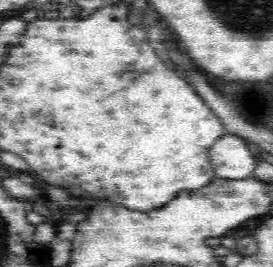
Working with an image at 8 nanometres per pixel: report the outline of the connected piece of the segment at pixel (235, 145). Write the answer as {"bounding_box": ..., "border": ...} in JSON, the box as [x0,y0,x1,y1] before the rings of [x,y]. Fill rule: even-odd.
{"bounding_box":[209,133,256,179],"border":[[[227,133],[212,145],[209,153],[213,164],[215,178],[240,179],[246,178],[256,168],[254,157],[244,138]]]}

